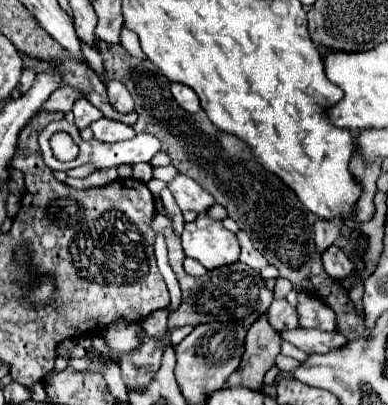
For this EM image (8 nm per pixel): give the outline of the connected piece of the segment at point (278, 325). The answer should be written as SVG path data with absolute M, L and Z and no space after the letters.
M274 299L272 305L268 307L266 315L268 315L268 323L276 331L298 327L298 313L286 299Z

